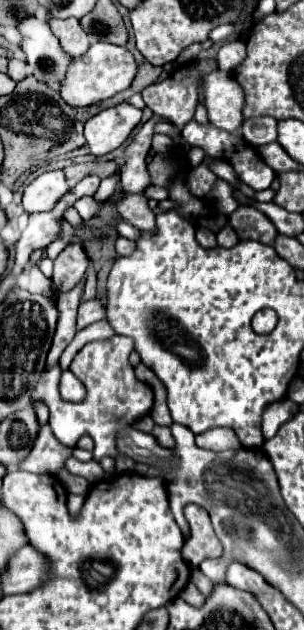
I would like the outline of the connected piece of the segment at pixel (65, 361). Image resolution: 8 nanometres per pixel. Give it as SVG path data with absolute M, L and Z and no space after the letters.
M106 319L94 323L94 325L86 327L86 329L80 329L80 331L76 333L76 337L70 341L70 345L64 349L64 353L62 353L62 357L60 357L60 363L58 363L60 369L66 369L66 367L72 363L74 355L76 355L88 341L108 339L108 337L112 337L112 335L116 335L116 331L110 327L110 323L108 323Z

